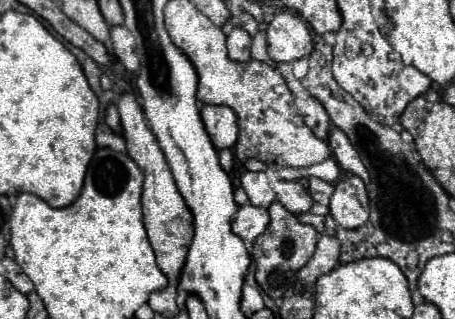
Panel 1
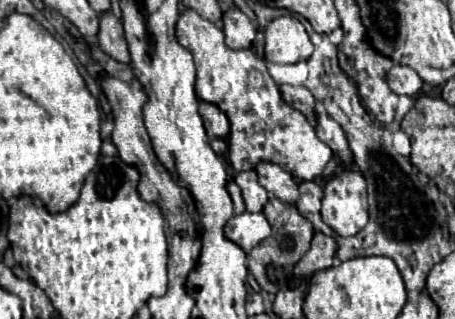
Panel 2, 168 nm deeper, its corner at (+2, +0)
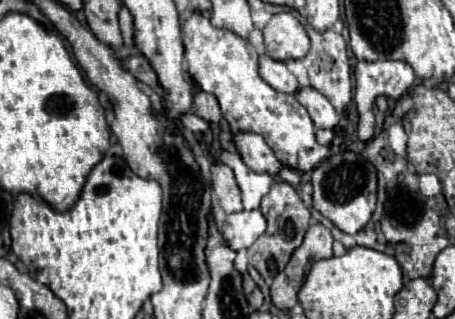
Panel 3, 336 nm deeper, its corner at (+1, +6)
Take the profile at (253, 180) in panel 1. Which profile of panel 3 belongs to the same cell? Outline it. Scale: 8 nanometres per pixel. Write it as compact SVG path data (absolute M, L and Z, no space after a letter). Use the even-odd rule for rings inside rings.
M221 152L221 162L227 164L233 174L235 174L235 180L237 180L237 186L239 186L239 194L241 194L241 200L243 200L243 208L245 210L255 210L259 208L263 196L269 192L271 184L273 184L273 176L271 174L265 174L265 172L253 172L249 170L241 156L235 154L235 152Z

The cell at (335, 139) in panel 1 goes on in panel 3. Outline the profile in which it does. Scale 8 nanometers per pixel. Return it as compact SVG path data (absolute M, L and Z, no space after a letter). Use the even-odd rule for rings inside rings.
M301 86L297 90L297 100L307 108L313 124L317 128L333 128L339 124L339 118L337 118L337 112L335 108L331 106L331 102L321 94L317 92L315 88L311 86Z

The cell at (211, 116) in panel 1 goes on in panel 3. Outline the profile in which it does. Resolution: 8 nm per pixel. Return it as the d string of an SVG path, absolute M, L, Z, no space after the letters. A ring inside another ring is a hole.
M197 92L193 96L193 112L207 122L219 122L223 118L217 98L207 92Z

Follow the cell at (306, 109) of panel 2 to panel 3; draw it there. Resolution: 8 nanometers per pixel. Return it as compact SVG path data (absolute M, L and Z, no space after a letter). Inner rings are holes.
M261 54L259 56L259 74L261 78L273 86L275 90L279 92L297 92L299 88L299 82L295 80L295 76L287 70L285 62L279 62L279 60L271 60L267 54Z

